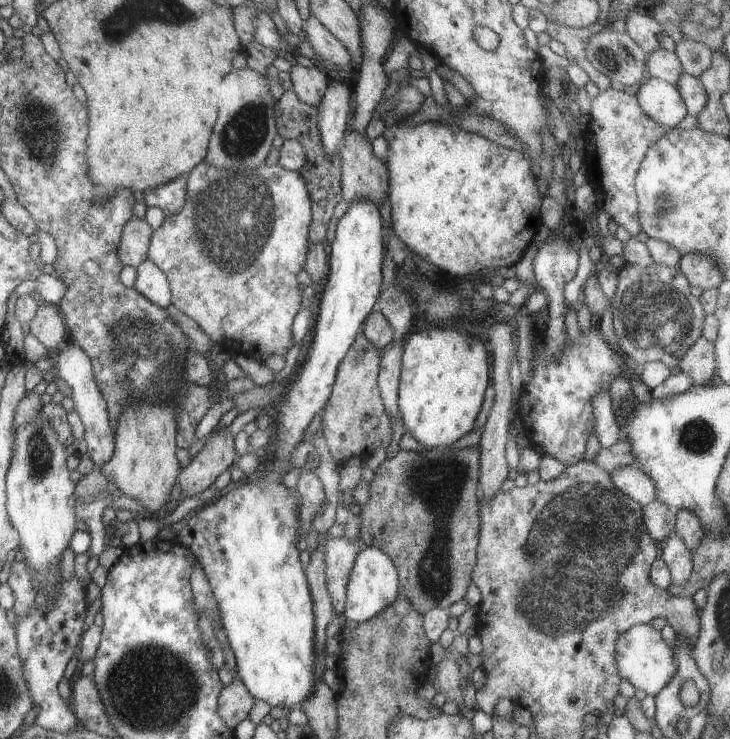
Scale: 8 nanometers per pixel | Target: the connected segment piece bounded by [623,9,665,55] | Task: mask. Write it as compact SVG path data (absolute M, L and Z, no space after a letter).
M631 9L623 21L627 36L637 43L645 55L655 48L660 48L657 36L665 33L663 27L651 16L640 13L638 9Z

